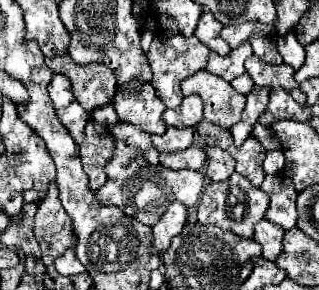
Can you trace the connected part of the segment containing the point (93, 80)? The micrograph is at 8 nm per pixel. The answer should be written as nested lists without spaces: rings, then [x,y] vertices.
[[[69,55],[47,57],[45,64],[54,74],[62,74],[71,79],[73,95],[83,105],[83,109],[93,111],[113,101],[117,83],[115,83],[115,73],[109,67],[101,63],[77,65]]]

